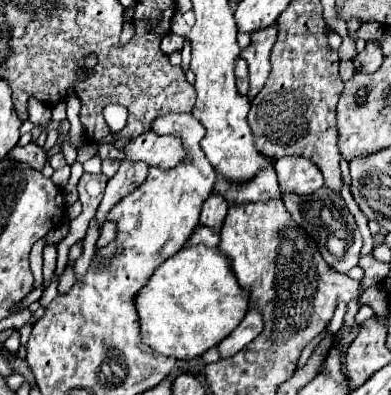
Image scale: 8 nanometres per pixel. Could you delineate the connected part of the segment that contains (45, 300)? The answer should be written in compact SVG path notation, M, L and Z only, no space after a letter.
M54 272L52 276L52 282L50 285L44 290L43 295L44 297L41 297L40 304L42 307L46 307L50 302L58 295L58 279L56 277L56 273Z

